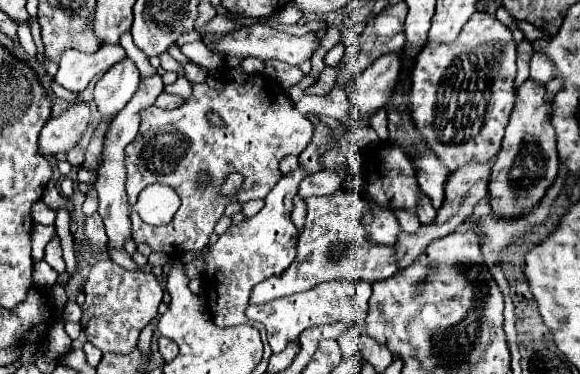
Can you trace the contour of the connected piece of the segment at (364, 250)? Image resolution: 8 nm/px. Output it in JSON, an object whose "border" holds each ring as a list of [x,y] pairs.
{"border":[[[339,189],[333,195],[309,197],[307,203],[307,221],[305,231],[299,237],[297,257],[295,261],[281,273],[281,277],[269,277],[251,291],[251,303],[261,305],[273,299],[281,299],[293,293],[307,291],[323,281],[359,281],[365,279],[369,283],[383,281],[397,271],[395,257],[381,257],[381,247],[369,243],[365,231],[359,227],[359,219],[363,215],[363,201],[359,193],[349,193]]]}

